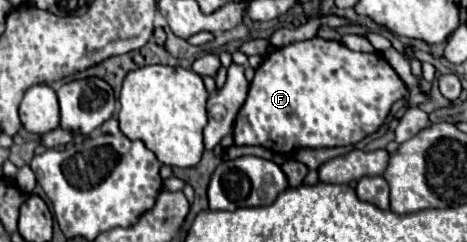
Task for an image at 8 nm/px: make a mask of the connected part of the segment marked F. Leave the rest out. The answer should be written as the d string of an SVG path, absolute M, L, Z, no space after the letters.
M310 38L276 48L266 56L254 74L248 98L234 122L236 146L264 146L274 154L288 154L302 148L354 146L374 134L390 116L392 106L406 98L406 84L382 54L354 52L342 42Z

